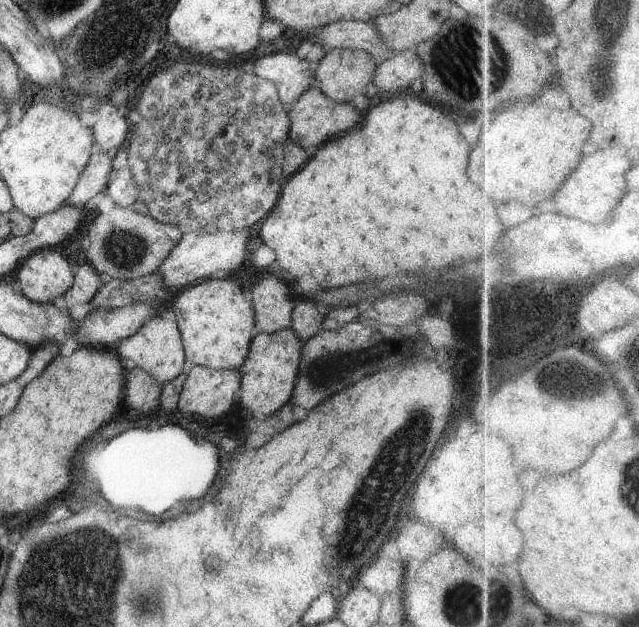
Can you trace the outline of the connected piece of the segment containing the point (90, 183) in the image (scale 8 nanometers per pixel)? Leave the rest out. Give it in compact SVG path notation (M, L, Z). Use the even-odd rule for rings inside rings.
M99 150L92 151L89 164L80 174L80 178L73 188L71 196L63 206L84 206L93 196L107 190L113 173L113 153L103 154Z

